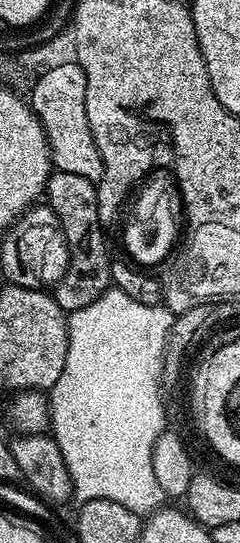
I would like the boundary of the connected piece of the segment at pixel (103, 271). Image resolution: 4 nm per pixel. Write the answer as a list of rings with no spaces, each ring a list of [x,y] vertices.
[[[53,170],[46,188],[46,203],[58,217],[68,242],[68,268],[62,281],[55,285],[56,300],[65,313],[86,309],[86,305],[90,305],[90,301],[98,301],[112,283],[112,259],[108,255],[108,243],[104,240],[105,228],[98,217],[96,184],[74,173]]]

